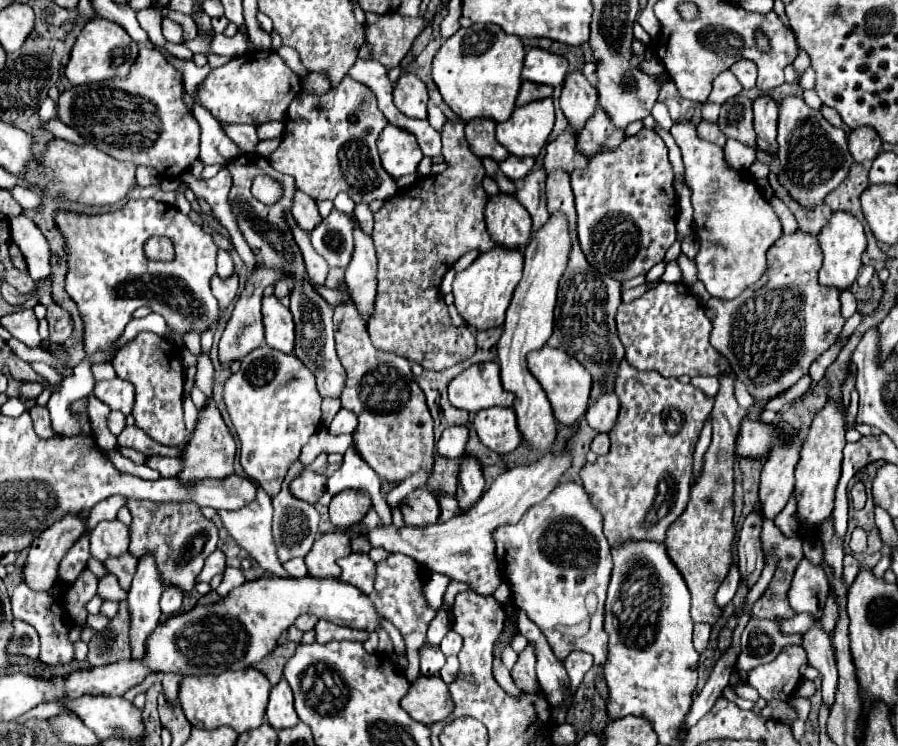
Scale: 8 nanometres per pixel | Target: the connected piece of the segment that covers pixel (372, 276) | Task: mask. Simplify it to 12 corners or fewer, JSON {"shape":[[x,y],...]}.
{"shape":[[353,230],[345,282],[365,320],[373,314],[377,256],[373,238]]}

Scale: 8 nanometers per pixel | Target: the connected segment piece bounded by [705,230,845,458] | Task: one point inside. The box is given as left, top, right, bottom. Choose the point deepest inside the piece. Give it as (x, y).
(771, 333)

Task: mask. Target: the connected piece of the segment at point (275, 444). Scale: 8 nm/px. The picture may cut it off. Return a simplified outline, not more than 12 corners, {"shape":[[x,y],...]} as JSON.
{"shape":[[261,346],[225,384],[245,474],[269,496],[319,428],[313,372]]}

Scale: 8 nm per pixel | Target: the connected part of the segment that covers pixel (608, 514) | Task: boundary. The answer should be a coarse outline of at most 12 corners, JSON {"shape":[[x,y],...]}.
{"shape":[[621,360],[579,472],[609,544],[685,512],[713,398]]}

